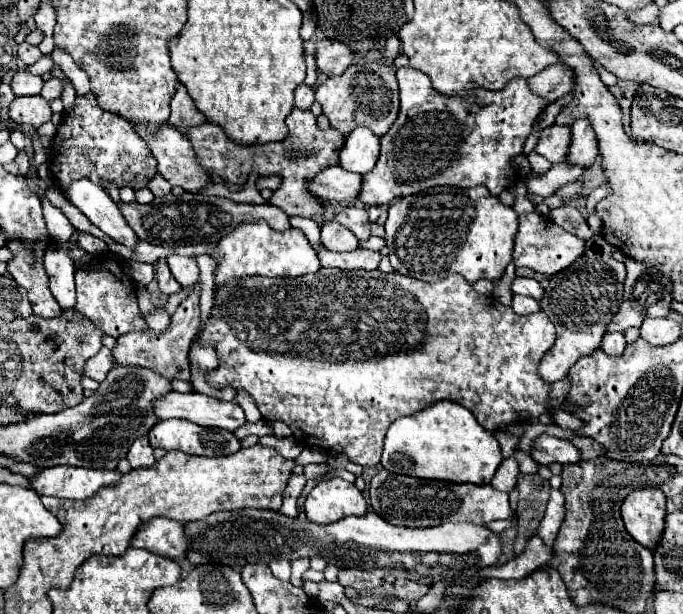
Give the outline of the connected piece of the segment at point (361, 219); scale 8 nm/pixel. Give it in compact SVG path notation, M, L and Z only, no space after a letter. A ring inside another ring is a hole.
M345 208L333 214L331 220L349 228L359 240L367 240L371 236L371 230L369 230L371 222L369 222L369 214L365 208Z

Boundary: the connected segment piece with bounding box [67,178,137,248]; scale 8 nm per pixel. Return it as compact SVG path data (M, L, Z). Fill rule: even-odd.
M83 178L71 182L67 194L71 204L75 204L103 234L107 234L117 244L135 248L137 236L125 222L119 206L111 200L111 196L101 186Z

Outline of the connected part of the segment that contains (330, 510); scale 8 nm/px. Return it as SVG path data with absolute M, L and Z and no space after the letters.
M331 478L319 482L309 492L305 502L305 514L311 522L331 524L349 514L367 514L367 504L355 484L343 478Z

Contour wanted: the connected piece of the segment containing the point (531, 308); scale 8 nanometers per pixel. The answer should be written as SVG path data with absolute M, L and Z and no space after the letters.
M513 296L511 308L513 308L513 312L517 312L521 316L529 316L533 312L539 312L537 300L535 298L529 298L529 296Z

